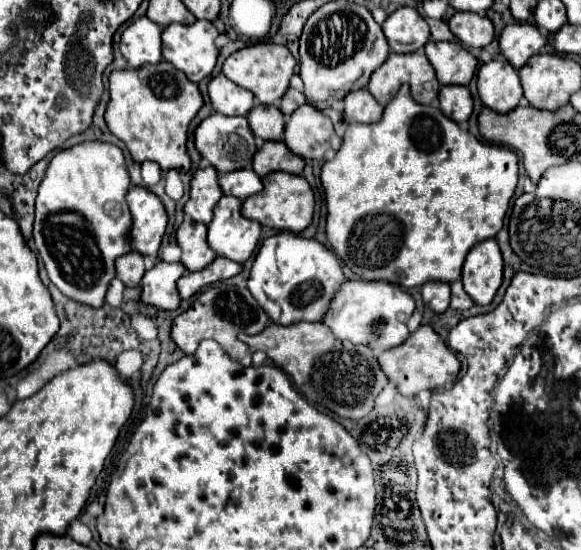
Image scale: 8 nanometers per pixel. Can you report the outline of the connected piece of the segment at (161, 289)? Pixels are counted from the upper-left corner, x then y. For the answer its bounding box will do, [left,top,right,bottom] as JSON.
[142,261,184,309]

